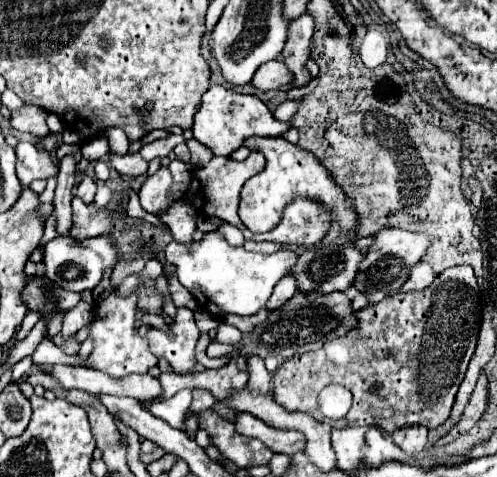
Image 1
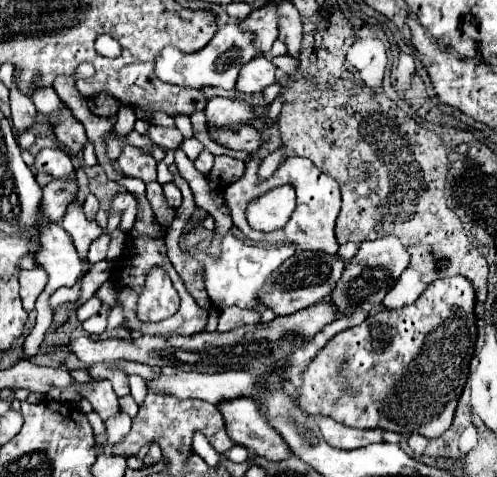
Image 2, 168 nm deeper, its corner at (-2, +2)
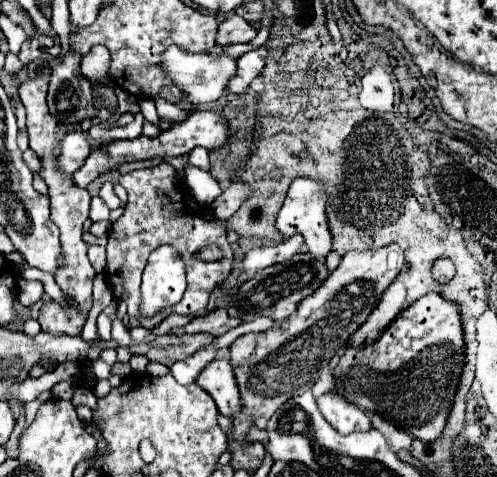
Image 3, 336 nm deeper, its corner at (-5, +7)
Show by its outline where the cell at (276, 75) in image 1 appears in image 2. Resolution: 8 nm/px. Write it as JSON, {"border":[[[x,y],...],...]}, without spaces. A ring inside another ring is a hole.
{"border":[[[256,55],[250,63],[242,65],[242,71],[236,81],[236,91],[240,93],[256,93],[276,81],[276,67],[264,55]]]}

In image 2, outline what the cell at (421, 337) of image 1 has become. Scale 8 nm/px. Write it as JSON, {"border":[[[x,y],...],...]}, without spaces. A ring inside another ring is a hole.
{"border":[[[460,275],[436,279],[414,305],[378,311],[362,325],[330,339],[302,375],[300,405],[312,415],[326,415],[348,427],[380,427],[436,439],[452,425],[474,343],[472,283]]]}

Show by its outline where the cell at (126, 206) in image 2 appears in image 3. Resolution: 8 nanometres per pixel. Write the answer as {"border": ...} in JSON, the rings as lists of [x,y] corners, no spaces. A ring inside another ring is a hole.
{"border":[[[95,196],[95,198],[91,200],[91,220],[93,220],[93,222],[109,218],[109,212],[111,212],[111,210],[107,208],[107,204],[105,204],[99,196]]]}

